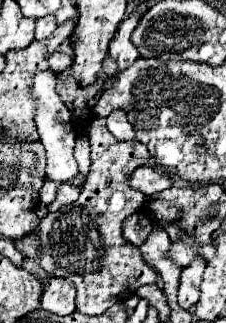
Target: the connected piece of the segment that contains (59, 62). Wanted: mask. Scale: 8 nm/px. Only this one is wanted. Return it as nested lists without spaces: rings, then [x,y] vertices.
[[[53,52],[53,54],[49,54],[47,62],[49,62],[49,68],[59,74],[59,72],[63,72],[71,64],[71,56],[65,54],[65,52]]]

